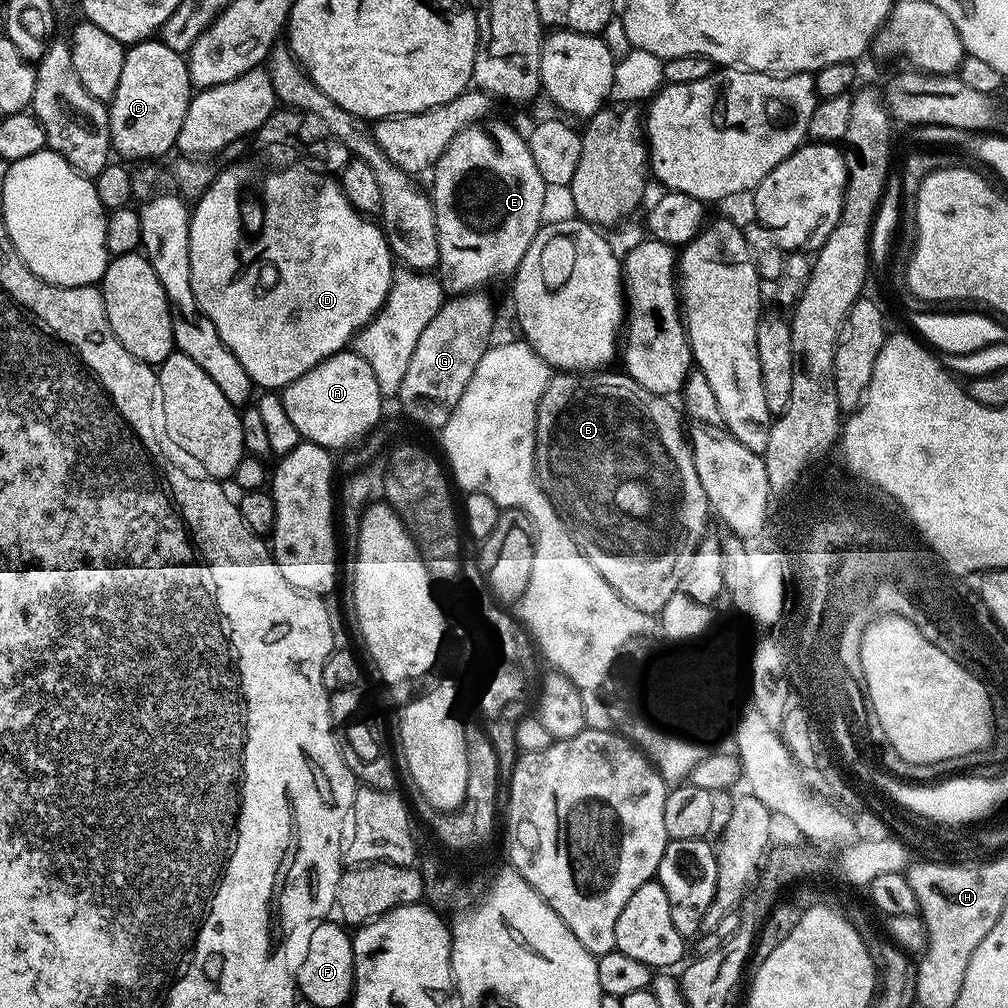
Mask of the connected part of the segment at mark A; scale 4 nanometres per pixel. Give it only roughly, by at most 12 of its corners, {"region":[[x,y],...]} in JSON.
{"region":[[336,352],[282,389],[301,438],[367,441],[386,403],[374,370]]}

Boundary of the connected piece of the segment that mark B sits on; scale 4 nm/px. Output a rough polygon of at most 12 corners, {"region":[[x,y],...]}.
{"region":[[557,371],[536,480],[590,566],[659,614],[710,519],[681,413]]}

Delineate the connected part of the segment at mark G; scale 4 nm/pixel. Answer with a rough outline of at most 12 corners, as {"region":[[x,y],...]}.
{"region":[[479,290],[445,299],[398,393],[414,423],[443,428],[496,308]]}

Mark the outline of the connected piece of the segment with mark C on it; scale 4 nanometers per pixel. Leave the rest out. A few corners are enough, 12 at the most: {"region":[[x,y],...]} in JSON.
{"region":[[131,45],[108,104],[115,155],[173,151],[193,95],[188,61]]}

